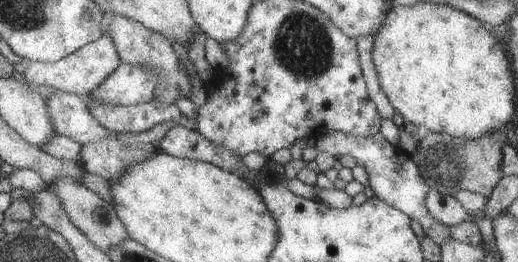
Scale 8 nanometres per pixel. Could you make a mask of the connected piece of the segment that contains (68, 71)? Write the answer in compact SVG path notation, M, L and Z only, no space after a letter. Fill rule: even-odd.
M105 34L101 39L88 43L58 62L31 62L22 73L27 79L27 83L35 83L39 87L54 87L69 93L79 94L80 96L89 97L101 83L107 81L111 75L122 65L122 59L117 51L115 41Z

